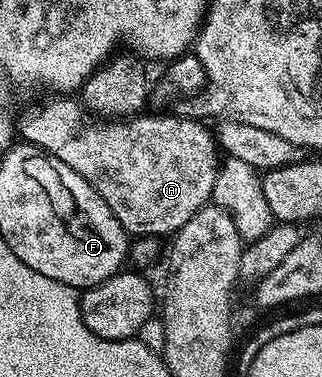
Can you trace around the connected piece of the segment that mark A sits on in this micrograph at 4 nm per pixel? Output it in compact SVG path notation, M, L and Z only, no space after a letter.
M55 94L50 98L18 121L18 135L77 170L105 198L117 222L132 237L170 237L197 210L207 207L219 173L221 152L206 123L182 114L140 114L104 122L70 95Z

